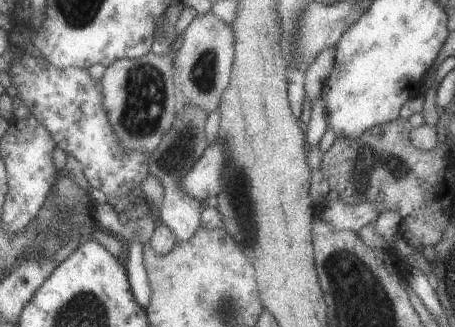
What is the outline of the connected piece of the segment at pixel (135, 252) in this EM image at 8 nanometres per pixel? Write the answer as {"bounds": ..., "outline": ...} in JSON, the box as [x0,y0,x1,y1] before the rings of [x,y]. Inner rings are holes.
{"bounds":[126,240,153,310],"outline":[[[134,240],[129,245],[128,253],[126,264],[132,292],[135,294],[136,301],[147,310],[151,306],[153,292],[145,265],[146,244]]]}

